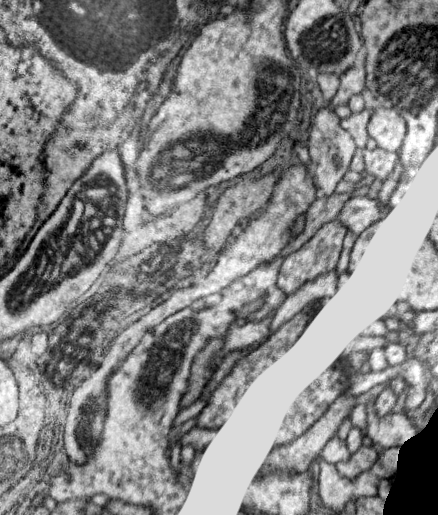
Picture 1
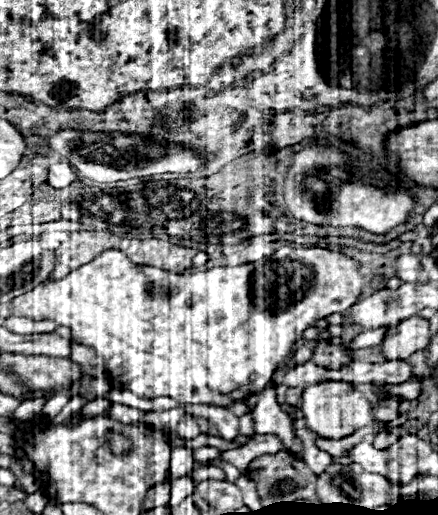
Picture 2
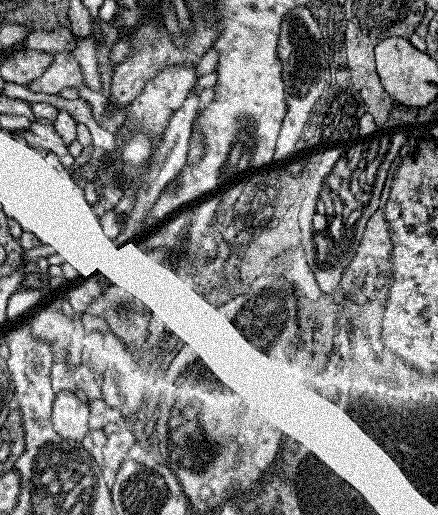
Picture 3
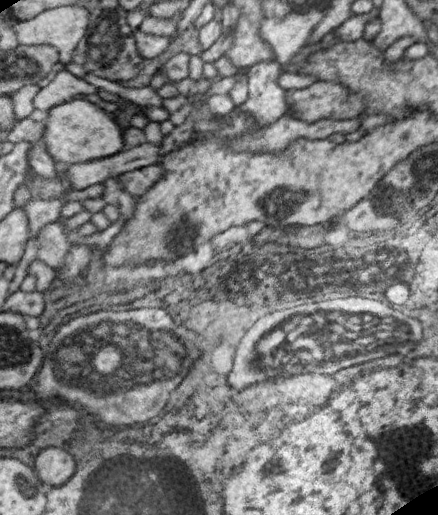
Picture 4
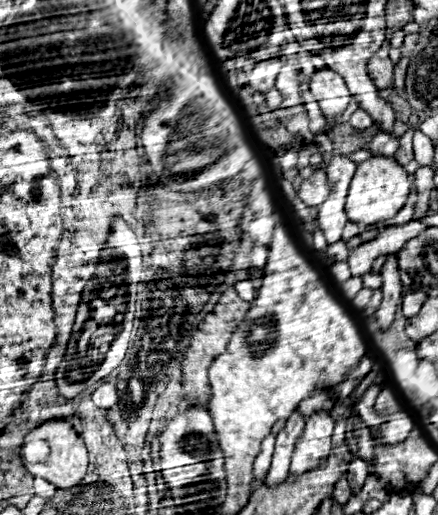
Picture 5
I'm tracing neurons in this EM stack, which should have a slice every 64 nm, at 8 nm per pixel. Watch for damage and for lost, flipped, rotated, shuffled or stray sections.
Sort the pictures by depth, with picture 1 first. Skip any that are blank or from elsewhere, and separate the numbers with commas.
1, 3, 4, 5, 2

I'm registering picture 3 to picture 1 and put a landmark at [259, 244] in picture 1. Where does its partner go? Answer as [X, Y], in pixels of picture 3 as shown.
[180, 247]

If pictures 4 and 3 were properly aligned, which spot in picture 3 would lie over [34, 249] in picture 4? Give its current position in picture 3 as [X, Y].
[91, 400]

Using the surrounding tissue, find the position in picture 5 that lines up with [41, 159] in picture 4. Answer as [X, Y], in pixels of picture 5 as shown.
[372, 151]

